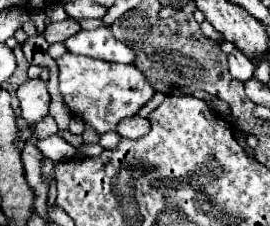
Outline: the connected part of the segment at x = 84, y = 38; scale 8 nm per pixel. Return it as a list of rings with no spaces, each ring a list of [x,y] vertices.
[[[110,28],[80,30],[78,34],[70,36],[64,44],[72,54],[84,54],[108,62],[124,62],[124,64],[134,62],[134,50],[116,40]]]

